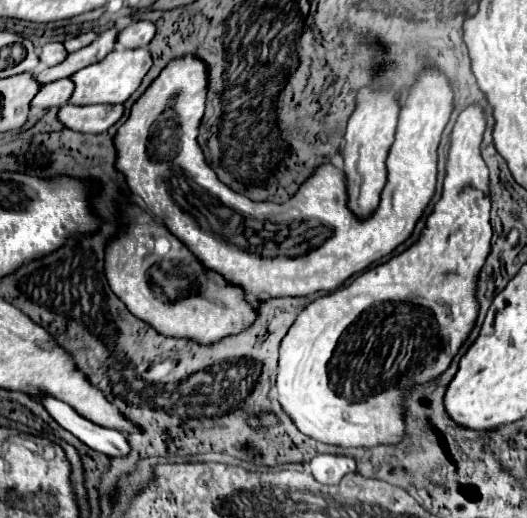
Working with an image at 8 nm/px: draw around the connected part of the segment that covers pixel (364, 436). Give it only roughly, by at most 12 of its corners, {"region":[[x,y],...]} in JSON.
{"region":[[486,117],[452,131],[402,255],[318,297],[278,401],[340,447],[396,445],[444,373],[490,253]]}

